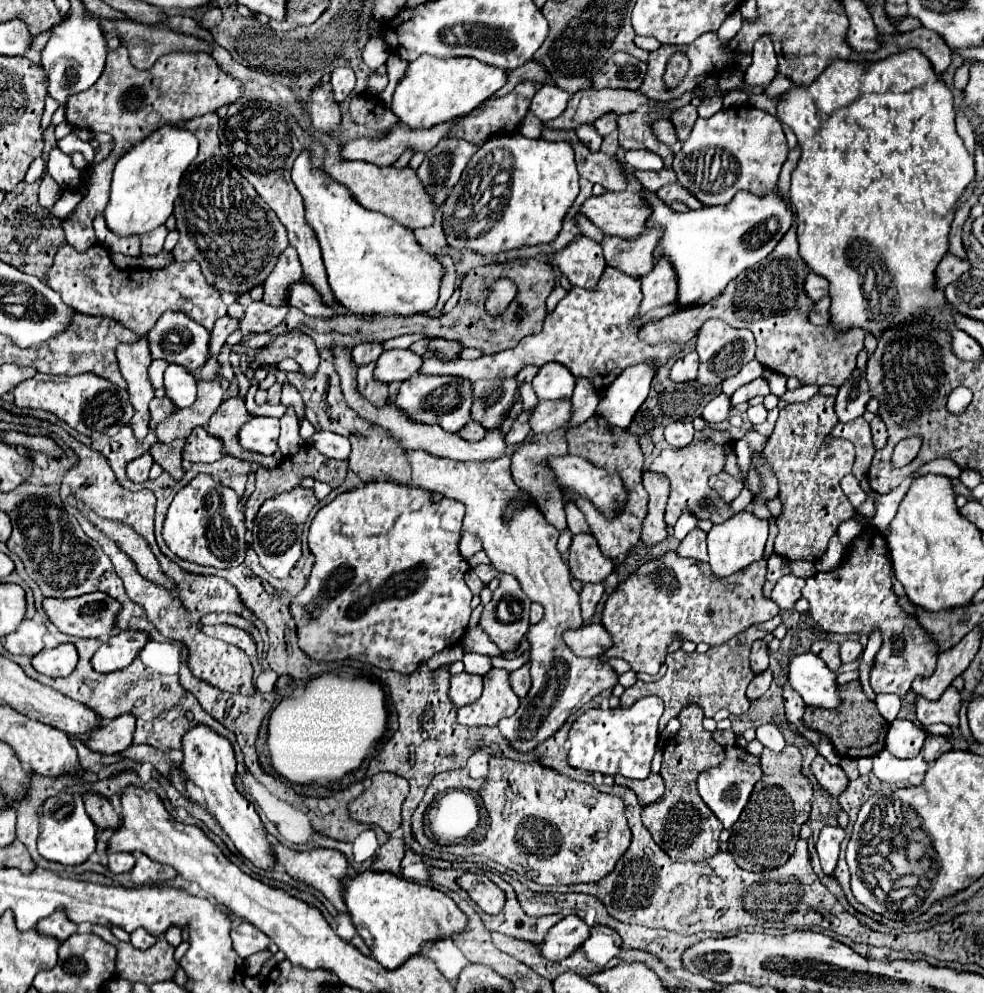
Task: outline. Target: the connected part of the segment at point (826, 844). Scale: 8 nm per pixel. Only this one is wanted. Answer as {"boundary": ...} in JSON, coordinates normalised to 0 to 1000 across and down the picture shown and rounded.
{"boundary":[[[839,831],[835,833],[833,837],[833,843],[829,847],[829,857],[833,861],[833,869],[835,869],[835,875],[837,879],[846,879],[850,869],[852,869],[852,861],[854,861],[854,849],[858,847],[860,839],[856,833],[846,833],[846,831]]]}

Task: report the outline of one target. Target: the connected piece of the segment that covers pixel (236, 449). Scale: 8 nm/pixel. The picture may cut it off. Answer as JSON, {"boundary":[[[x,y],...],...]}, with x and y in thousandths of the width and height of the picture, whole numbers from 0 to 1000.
{"boundary":[[[238,400],[238,402],[230,402],[222,412],[220,416],[215,418],[213,426],[211,426],[211,436],[220,438],[226,442],[228,446],[228,454],[238,458],[238,460],[244,460],[244,462],[252,462],[252,464],[258,464],[258,466],[266,466],[266,470],[280,470],[280,462],[278,460],[266,460],[266,458],[256,458],[252,454],[248,454],[244,450],[244,444],[242,444],[242,434],[244,430],[254,424],[256,418],[252,416],[250,412],[250,406],[246,400]]]}

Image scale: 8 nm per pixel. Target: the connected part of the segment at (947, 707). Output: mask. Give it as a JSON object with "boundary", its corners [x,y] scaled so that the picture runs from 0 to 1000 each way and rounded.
{"boundary":[[[965,690],[953,706],[939,704],[937,700],[931,702],[931,716],[933,716],[933,726],[939,732],[945,732],[949,728],[961,728],[965,732],[974,730],[974,716],[978,712],[976,698]]]}

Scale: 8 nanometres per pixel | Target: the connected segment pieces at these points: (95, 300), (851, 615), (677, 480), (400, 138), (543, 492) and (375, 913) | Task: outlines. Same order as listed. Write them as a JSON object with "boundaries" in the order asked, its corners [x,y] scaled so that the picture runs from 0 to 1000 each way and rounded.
{"boundaries":[[[[63,247],[55,259],[47,285],[79,315],[114,319],[140,337],[148,337],[167,313],[185,313],[211,333],[215,333],[220,321],[230,315],[224,291],[207,281],[199,263],[175,263],[167,271],[118,271],[112,255],[104,247],[96,247],[85,255],[79,255],[71,247]]],[[[882,531],[864,549],[856,567],[846,575],[835,575],[819,583],[815,601],[823,607],[823,621],[843,637],[884,639],[888,633],[896,637],[896,650],[890,660],[890,670],[884,678],[888,698],[911,698],[919,702],[929,682],[945,680],[951,672],[953,650],[929,619],[923,619],[913,607],[907,589],[907,563],[900,541]]],[[[709,446],[709,448],[697,448],[693,452],[679,450],[675,452],[661,468],[661,474],[667,476],[677,476],[681,482],[681,503],[677,509],[677,527],[685,529],[687,523],[695,513],[701,513],[709,523],[722,523],[724,527],[734,527],[738,525],[742,517],[742,509],[728,498],[720,490],[720,482],[728,476],[732,476],[736,470],[736,454],[730,446]]],[[[465,120],[447,124],[435,130],[415,130],[400,128],[388,140],[362,140],[348,146],[350,160],[370,160],[382,166],[398,166],[411,152],[437,152],[443,144],[455,136]]],[[[575,430],[569,432],[569,434],[561,434],[561,436],[557,436],[557,438],[545,438],[543,446],[528,450],[528,452],[520,458],[520,478],[522,478],[522,482],[524,482],[524,488],[530,490],[530,492],[537,492],[541,498],[545,498],[545,503],[549,503],[549,505],[547,505],[549,515],[553,517],[553,521],[555,521],[557,527],[561,527],[561,529],[563,529],[565,533],[569,533],[569,535],[575,531],[573,505],[571,505],[571,494],[569,494],[569,490],[567,490],[563,478],[561,478],[559,472],[557,472],[557,460],[563,460],[563,458],[571,460],[571,458],[577,456],[577,454],[575,454],[575,442],[573,442],[573,438],[571,438],[573,434],[575,434]]],[[[368,877],[362,881],[352,881],[348,885],[348,903],[352,909],[352,915],[358,923],[358,930],[364,938],[364,942],[372,948],[372,952],[378,956],[378,964],[388,970],[392,976],[402,976],[411,966],[417,962],[427,960],[427,952],[437,946],[447,946],[465,938],[472,938],[474,934],[474,921],[465,915],[465,911],[449,897],[437,893],[437,891],[423,891],[419,887],[413,887],[396,877]]]]}

